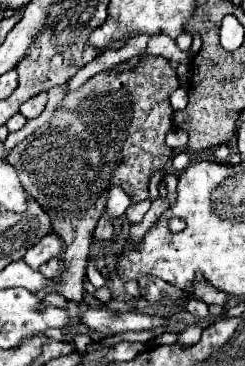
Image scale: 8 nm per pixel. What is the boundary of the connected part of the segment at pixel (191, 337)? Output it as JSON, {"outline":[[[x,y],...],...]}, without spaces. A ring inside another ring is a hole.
{"outline":[[[189,326],[185,332],[181,332],[179,344],[191,346],[191,344],[195,344],[199,338],[201,338],[201,328],[199,328],[199,326]]]}

